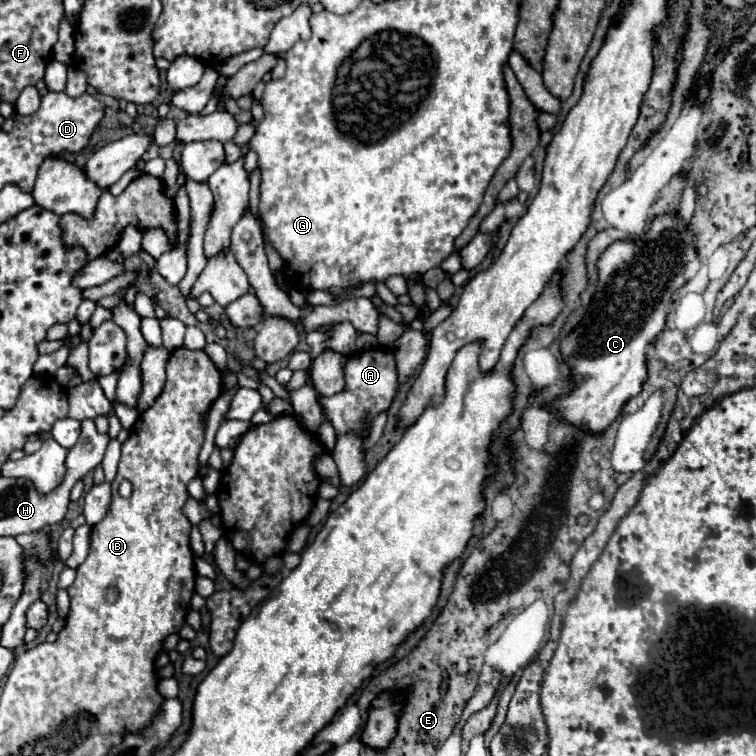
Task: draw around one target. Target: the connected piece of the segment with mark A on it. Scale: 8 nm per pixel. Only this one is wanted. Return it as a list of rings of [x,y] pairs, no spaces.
[[[383,346],[363,350],[347,358],[347,362],[343,364],[343,374],[345,374],[345,388],[329,398],[319,396],[319,404],[323,408],[325,418],[335,428],[337,436],[343,436],[347,432],[359,432],[361,438],[367,438],[373,418],[389,410],[395,398],[395,392],[399,388],[395,356],[389,348],[383,348]]]

